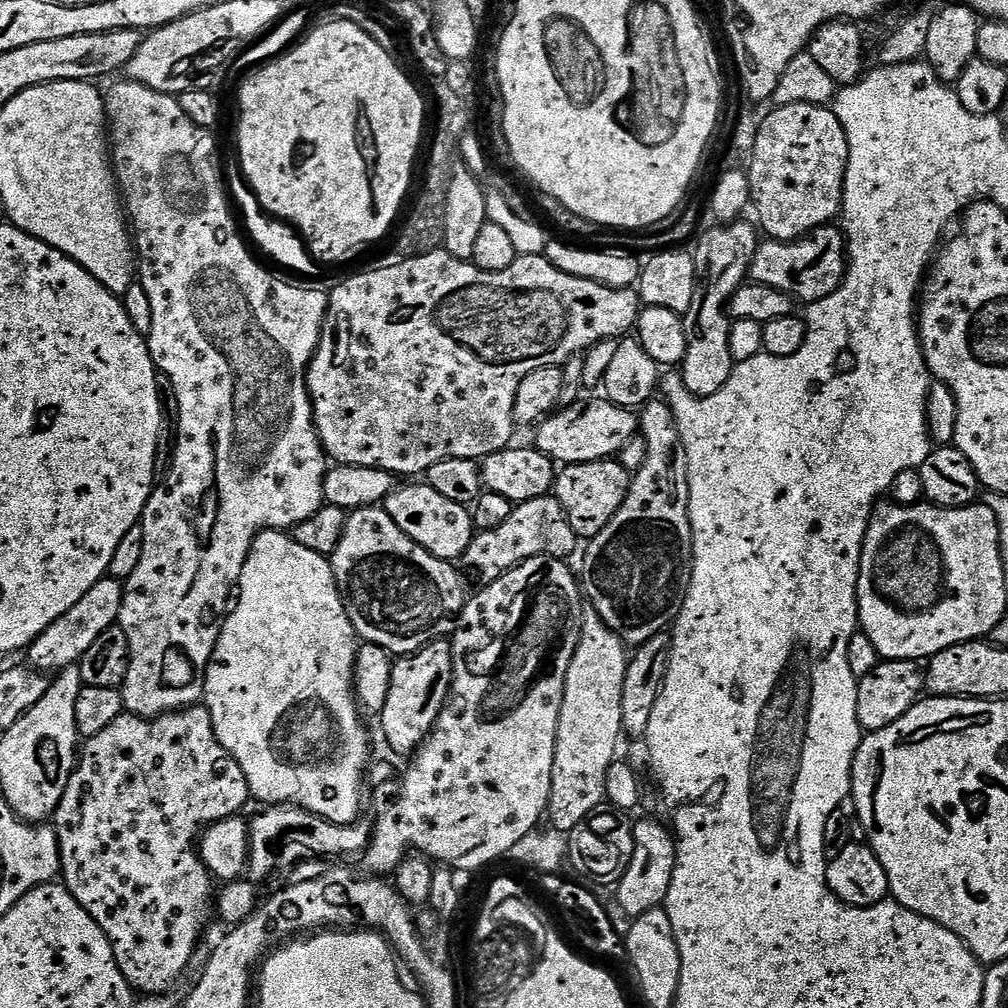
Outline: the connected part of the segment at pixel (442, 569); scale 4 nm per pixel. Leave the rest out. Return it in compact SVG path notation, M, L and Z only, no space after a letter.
M382 506L358 508L349 515L342 542L338 542L330 559L346 614L361 641L382 646L393 657L399 658L425 648L430 642L451 637L455 632L456 621L466 603L465 581L457 565L418 546L418 542L409 538Z

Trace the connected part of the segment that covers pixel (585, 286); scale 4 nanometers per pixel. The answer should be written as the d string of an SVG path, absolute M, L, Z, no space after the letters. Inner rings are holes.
M443 250L435 252L424 252L421 256L410 256L407 258L397 259L397 264L384 264L381 268L372 268L369 272L360 272L357 276L352 276L349 280L344 280L336 289L331 289L328 298L328 313L324 316L324 329L320 332L320 344L316 348L315 354L312 356L312 363L308 365L308 397L312 400L312 418L316 421L316 433L320 436L320 444L324 448L327 459L336 464L349 464L350 466L366 466L367 468L377 468L378 470L386 470L391 472L397 478L416 478L419 474L426 474L430 470L430 466L434 466L434 462L442 462L446 458L466 458L467 460L483 461L485 456L500 452L503 448L509 447L513 443L512 428L517 427L516 420L512 417L514 414L514 398L518 386L522 382L522 378L526 374L530 374L530 370L538 370L539 368L555 368L563 366L570 357L577 354L583 354L589 348L593 348L598 342L603 340L616 340L625 334L631 333L636 327L636 320L640 317L642 305L640 303L640 294L635 287L631 288L611 288L608 285L602 285L598 281L590 281L582 277L574 277L568 273L564 273L560 269L556 269L545 255L543 256L521 256L517 255L515 262L506 270L498 270L497 272L487 272L482 270L476 264L467 260L456 260L454 254Z

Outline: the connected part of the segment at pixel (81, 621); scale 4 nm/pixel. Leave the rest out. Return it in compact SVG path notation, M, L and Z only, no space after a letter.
M105 578L90 586L75 606L70 606L62 618L55 620L35 642L28 645L27 667L45 674L59 674L65 668L79 665L82 654L90 650L90 645L102 635L102 630L113 627L119 621L123 597L124 585L119 580Z

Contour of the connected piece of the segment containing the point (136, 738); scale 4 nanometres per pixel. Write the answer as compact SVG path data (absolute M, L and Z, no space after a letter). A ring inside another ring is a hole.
M189 706L155 718L125 714L114 718L114 722L110 722L110 726L102 730L102 734L94 734L83 741L78 752L76 768L66 782L66 790L54 813L56 841L60 844L60 876L69 894L104 932L112 947L118 970L137 993L166 992L185 975L184 971L187 970L188 963L196 952L200 931L207 926L208 919L213 919L214 916L214 888L212 892L214 880L206 865L200 860L196 849L198 841L209 824L217 824L220 820L243 813L244 803L249 803L249 800L246 774L242 774L242 766L238 766L234 757L216 741L210 714L203 706Z

